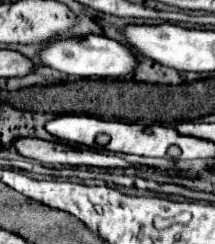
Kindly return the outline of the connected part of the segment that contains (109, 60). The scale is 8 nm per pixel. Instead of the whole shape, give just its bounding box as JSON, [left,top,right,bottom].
[39,36,139,78]

